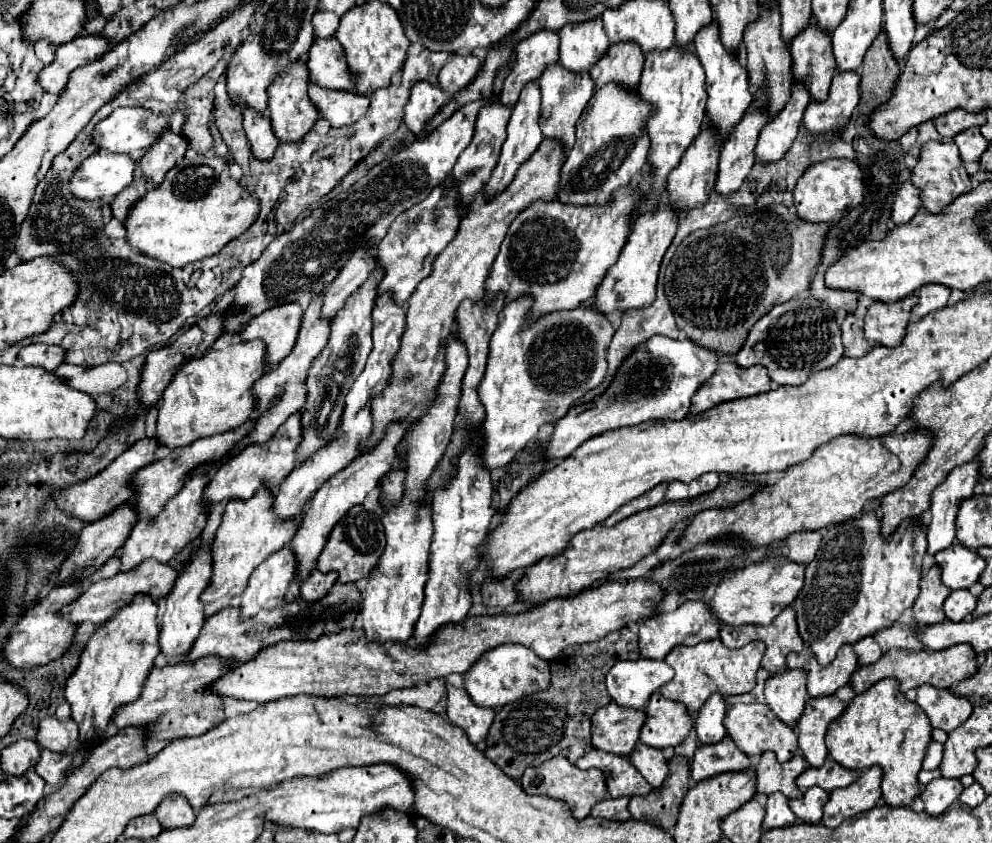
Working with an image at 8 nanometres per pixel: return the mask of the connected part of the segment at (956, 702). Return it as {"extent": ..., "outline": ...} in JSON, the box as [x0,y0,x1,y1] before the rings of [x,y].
{"extent":[915,685,973,733],"outline":[[[921,685],[917,689],[915,703],[927,713],[933,727],[947,733],[967,721],[973,711],[973,705],[965,697],[951,695],[949,691],[935,689],[931,685]]]}

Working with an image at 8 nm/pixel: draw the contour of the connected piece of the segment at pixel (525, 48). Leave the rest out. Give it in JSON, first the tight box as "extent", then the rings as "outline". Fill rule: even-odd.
{"extent":[499,33,559,107],"outline":[[[533,33],[515,47],[515,59],[499,95],[501,103],[513,107],[525,83],[537,81],[547,65],[559,61],[559,35],[557,33]]]}

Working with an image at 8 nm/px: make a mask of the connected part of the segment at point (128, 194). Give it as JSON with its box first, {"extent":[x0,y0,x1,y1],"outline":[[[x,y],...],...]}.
{"extent":[111,175,147,223],"outline":[[[135,175],[133,183],[123,191],[119,193],[119,197],[113,199],[111,203],[111,209],[113,209],[113,217],[123,223],[127,219],[127,209],[131,209],[131,205],[135,205],[135,201],[147,193],[147,179],[143,175]]]}

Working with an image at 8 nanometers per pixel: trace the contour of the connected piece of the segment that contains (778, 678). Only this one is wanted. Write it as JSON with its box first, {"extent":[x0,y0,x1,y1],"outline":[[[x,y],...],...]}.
{"extent":[765,669,807,725],"outline":[[[785,669],[765,683],[765,699],[769,709],[785,723],[797,725],[807,703],[807,675],[801,669]]]}

